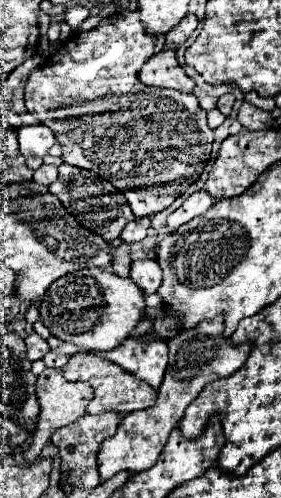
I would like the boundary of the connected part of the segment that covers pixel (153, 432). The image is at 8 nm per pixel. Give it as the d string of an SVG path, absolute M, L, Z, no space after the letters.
M217 315L215 319L203 321L197 327L179 331L179 335L169 339L167 345L169 345L169 365L163 383L157 389L155 405L125 415L119 423L117 433L111 439L105 439L105 443L99 449L99 473L103 481L123 469L131 473L139 473L153 467L159 453L163 451L163 445L167 443L171 429L181 421L185 407L199 395L199 391L209 381L235 373L245 363L251 343L233 345L231 339L225 339L223 315Z

